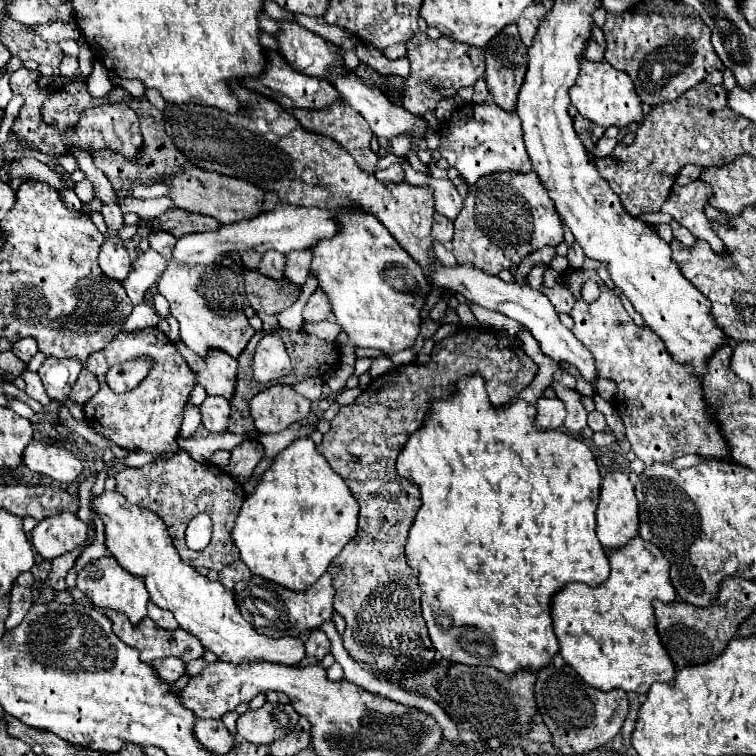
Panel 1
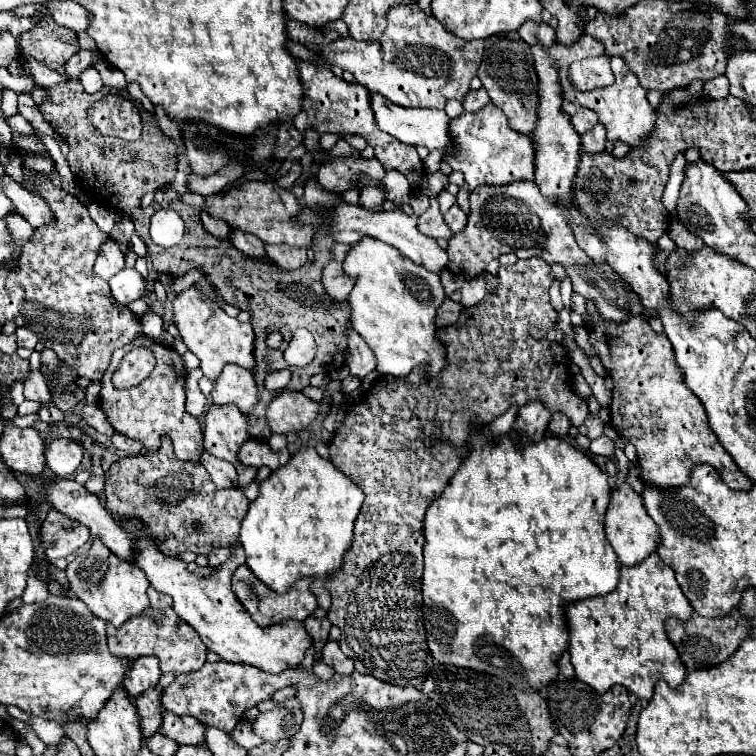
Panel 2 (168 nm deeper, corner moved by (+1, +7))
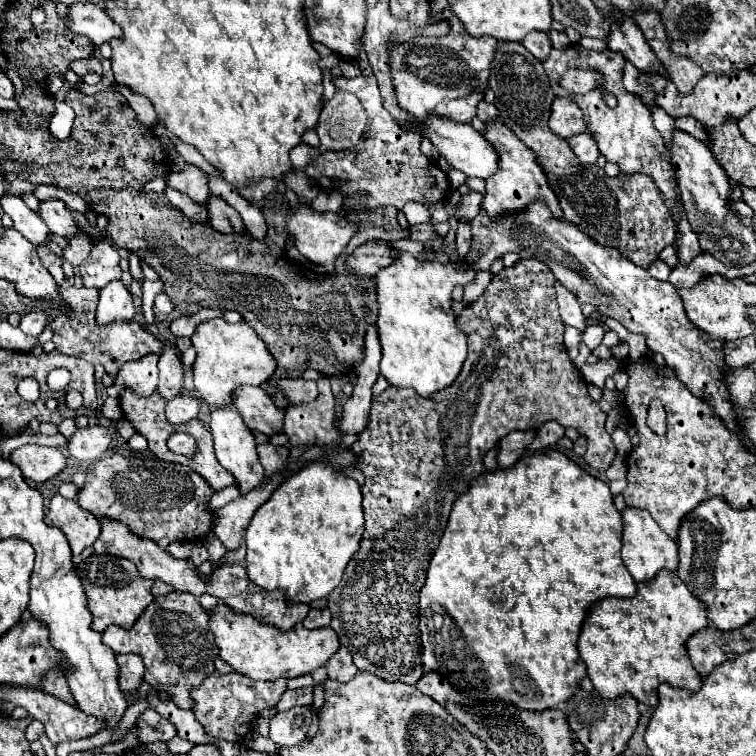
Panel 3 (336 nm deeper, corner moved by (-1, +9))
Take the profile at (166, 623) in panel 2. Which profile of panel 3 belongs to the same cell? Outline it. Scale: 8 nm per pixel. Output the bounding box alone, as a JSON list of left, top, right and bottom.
[103,593,219,709]

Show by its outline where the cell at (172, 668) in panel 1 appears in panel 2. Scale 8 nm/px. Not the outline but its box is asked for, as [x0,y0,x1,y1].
[125,657,161,697]

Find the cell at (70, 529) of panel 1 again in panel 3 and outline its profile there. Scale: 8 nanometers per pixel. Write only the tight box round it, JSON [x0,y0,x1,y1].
[45,495,101,555]

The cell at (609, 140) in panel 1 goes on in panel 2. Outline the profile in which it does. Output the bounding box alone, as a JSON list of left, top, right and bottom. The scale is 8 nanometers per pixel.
[581,123,605,153]

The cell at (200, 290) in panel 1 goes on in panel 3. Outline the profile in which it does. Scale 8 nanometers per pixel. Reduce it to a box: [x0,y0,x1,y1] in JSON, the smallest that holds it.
[191,317,277,405]

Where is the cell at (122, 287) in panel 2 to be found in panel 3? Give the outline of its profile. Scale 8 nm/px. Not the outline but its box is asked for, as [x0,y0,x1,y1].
[97,279,135,325]

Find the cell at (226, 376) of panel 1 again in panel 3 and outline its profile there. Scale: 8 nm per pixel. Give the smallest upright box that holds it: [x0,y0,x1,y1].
[233,387,283,435]

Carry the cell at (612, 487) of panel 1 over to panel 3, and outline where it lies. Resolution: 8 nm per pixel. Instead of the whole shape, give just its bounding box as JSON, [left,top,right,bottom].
[621,507,677,583]

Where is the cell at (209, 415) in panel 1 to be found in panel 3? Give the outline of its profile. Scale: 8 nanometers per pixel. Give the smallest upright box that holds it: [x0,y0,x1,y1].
[209,407,265,493]

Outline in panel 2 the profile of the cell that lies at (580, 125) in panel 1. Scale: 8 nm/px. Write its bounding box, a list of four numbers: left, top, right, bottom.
[561,101,597,135]

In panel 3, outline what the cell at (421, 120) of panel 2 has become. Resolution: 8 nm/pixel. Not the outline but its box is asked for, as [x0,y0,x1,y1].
[417,115,497,179]

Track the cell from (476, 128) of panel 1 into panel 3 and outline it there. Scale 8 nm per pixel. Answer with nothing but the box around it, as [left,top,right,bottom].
[481,119,563,219]

